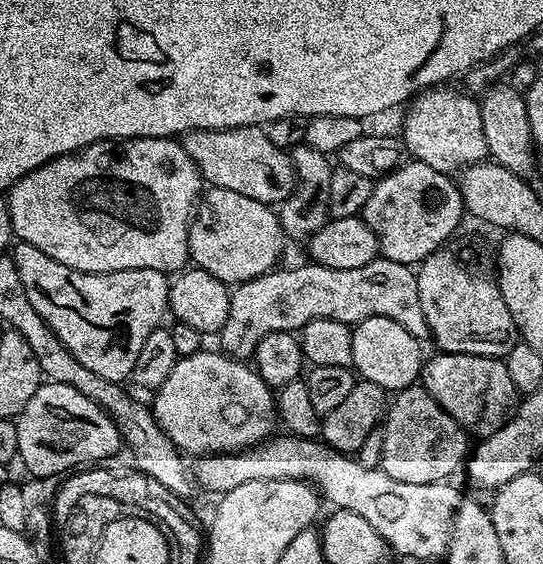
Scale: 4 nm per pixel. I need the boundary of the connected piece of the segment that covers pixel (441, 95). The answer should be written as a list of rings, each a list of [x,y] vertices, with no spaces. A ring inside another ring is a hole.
[[[449,83],[434,85],[432,89],[423,89],[408,102],[405,113],[405,126],[399,130],[399,136],[405,143],[408,156],[414,161],[427,163],[427,167],[435,167],[435,171],[453,175],[468,165],[486,160],[489,148],[483,139],[483,119],[481,106],[476,96],[470,95],[464,88],[452,89]]]

